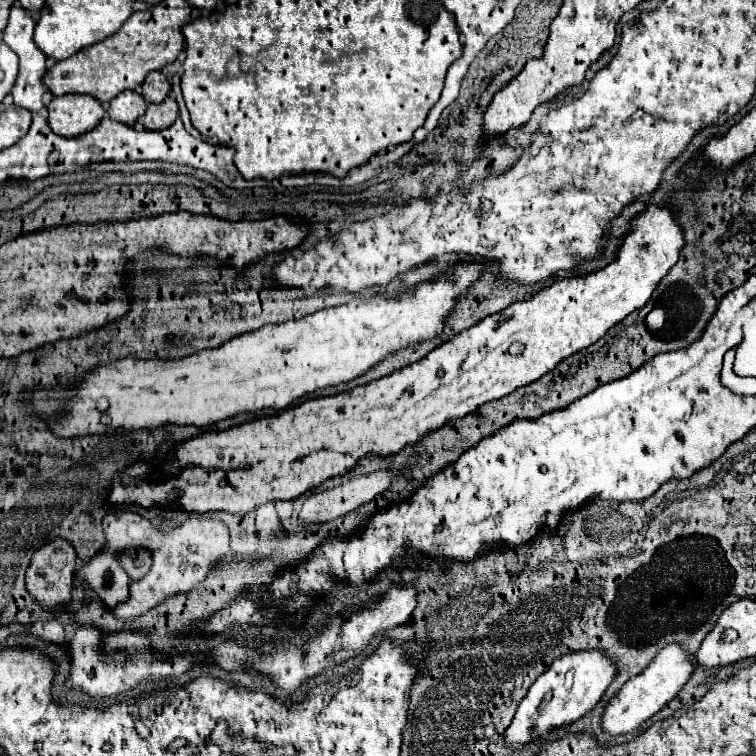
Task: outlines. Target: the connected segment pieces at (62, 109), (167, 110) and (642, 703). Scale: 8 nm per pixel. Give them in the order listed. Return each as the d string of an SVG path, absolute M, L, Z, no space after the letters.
M63 95L49 103L49 127L61 137L77 137L91 131L103 117L101 103L91 95Z
M167 97L161 103L149 103L145 115L139 117L139 123L145 129L159 131L159 129L165 129L165 127L173 125L173 121L177 119L177 113L179 113L177 111L177 101L171 99L171 97Z
M667 645L659 651L659 655L651 661L651 665L639 673L637 677L631 677L605 705L603 717L601 717L601 729L609 735L623 735L633 729L637 729L643 721L653 717L657 711L661 711L689 681L691 671L695 669L695 661L687 657L687 653L679 645Z

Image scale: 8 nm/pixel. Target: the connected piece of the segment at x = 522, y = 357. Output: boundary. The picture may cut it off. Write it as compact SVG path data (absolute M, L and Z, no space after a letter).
M649 203L641 213L637 213L631 221L629 221L629 233L623 235L621 239L621 247L617 251L617 259L613 263L609 263L607 267L603 269L597 269L597 271L591 271L591 273L585 273L585 275L579 275L579 277L565 277L565 279L559 279L555 281L553 285L541 289L539 293L535 293L533 297L525 299L525 301L517 301L513 305L509 305L507 309L499 311L499 313L493 313L489 317L485 317L483 321L475 323L473 327L461 331L459 335L455 335L453 339L445 341L443 345L435 347L427 357L423 357L421 361L415 361L403 369L397 369L393 371L391 375L385 375L377 381L371 381L367 385L359 385L355 387L353 391L345 391L345 393L337 393L337 395L331 395L331 397L317 397L317 399L311 399L311 401L305 401L297 407L287 407L271 417L257 417L249 423L241 423L237 427L231 427L231 429L225 429L225 431L207 431L207 433L201 433L185 443L179 443L177 445L177 457L171 461L171 463L165 463L163 467L151 467L147 463L137 463L137 465L131 465L123 477L115 477L113 479L113 485L109 489L109 495L107 495L107 501L113 501L113 503L139 503L143 507L149 507L153 503L167 503L167 501L175 501L179 499L179 505L191 513L207 513L207 511L227 511L227 513L233 513L233 515L245 515L245 513L251 513L255 511L257 507L265 505L265 503L271 503L271 501L289 501L289 499L297 499L299 495L315 489L319 483L327 481L327 479L333 479L333 477L341 477L345 475L347 471L351 471L353 467L357 467L357 463L367 457L367 455L377 455L377 457L389 457L389 455L395 455L399 453L405 445L413 445L417 443L419 439L423 439L427 433L439 429L443 423L451 421L451 419L459 419L459 417L465 417L467 413L473 413L479 405L487 403L487 401L493 401L493 399L499 399L511 391L515 391L517 387L521 385L527 385L535 379L539 379L541 375L545 375L547 371L551 371L561 359L569 357L571 353L579 351L579 349L585 349L589 345L593 345L597 339L601 339L613 325L617 325L619 321L623 321L631 311L635 309L641 309L651 293L655 291L655 287L659 285L661 277L675 265L675 261L679 261L679 253L683 251L683 245L685 245L685 239L683 239L683 229L681 225L677 223L677 213L671 205L655 205L655 203Z

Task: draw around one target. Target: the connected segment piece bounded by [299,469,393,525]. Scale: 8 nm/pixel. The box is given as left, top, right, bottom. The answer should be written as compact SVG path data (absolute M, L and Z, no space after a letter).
M375 471L367 477L353 477L347 483L325 489L325 491L315 491L319 497L307 497L303 503L299 521L301 525L313 525L313 523L323 523L323 521L333 521L339 515L345 515L359 505L371 501L385 489L389 489L393 481L391 471Z

